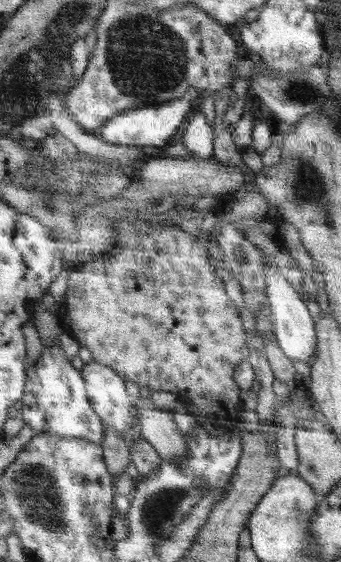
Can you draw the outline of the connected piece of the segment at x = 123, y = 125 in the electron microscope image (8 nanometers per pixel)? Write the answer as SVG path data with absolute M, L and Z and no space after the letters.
M182 97L182 101L170 101L166 105L158 107L146 107L146 109L132 109L120 115L114 115L102 123L94 135L100 137L108 145L126 145L126 147L164 147L168 145L168 137L174 133L178 123L182 123L184 115L188 113L188 99Z

